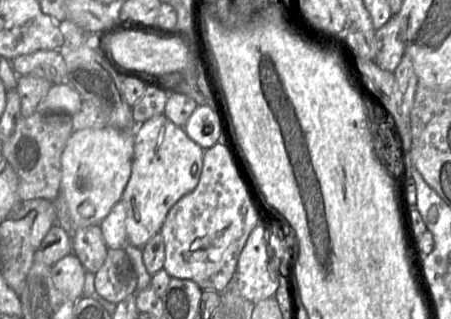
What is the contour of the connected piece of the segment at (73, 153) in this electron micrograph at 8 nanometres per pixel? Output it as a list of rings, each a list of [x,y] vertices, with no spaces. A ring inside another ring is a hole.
[[[106,126],[74,131],[61,155],[60,192],[63,194],[74,228],[100,225],[102,220],[122,197],[132,171],[134,131],[120,131]]]

